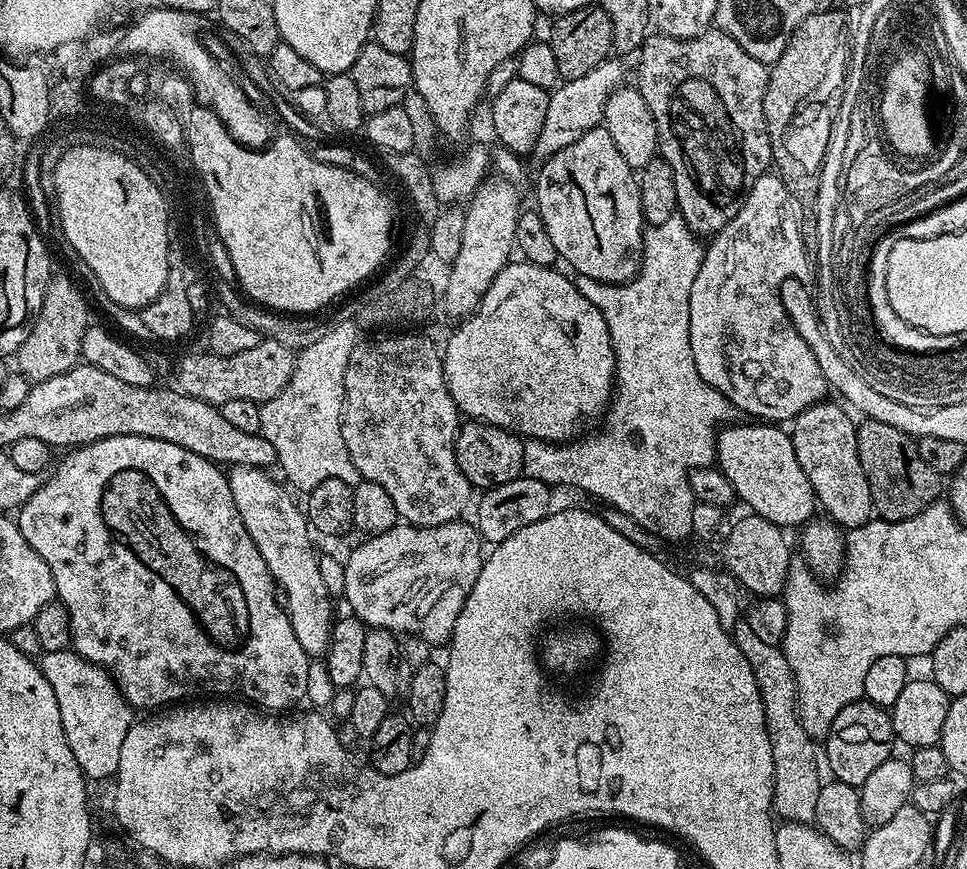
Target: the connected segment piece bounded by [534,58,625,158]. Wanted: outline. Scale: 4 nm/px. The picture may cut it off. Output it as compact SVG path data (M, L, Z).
M615 58L603 60L601 64L594 66L594 70L586 70L582 78L557 83L548 94L546 122L535 146L535 155L540 155L540 158L550 157L558 150L570 146L570 142L578 142L582 134L601 127L604 107L610 94L624 83L624 68Z

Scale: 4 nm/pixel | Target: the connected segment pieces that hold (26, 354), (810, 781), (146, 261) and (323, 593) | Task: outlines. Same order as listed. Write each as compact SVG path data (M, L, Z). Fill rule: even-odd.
M53 275L46 286L42 310L32 323L26 342L14 353L19 375L31 382L37 382L66 371L81 363L82 338L90 327L88 304L80 288L68 276Z
M746 622L731 625L730 631L738 650L742 650L742 658L746 658L746 662L750 662L750 670L754 670L754 678L758 682L758 690L766 714L766 726L774 754L774 774L776 775L772 780L772 806L775 815L781 821L789 824L812 824L816 819L816 803L822 777L820 777L820 768L816 765L816 756L818 760L817 745L806 734L806 730L802 730L802 722L798 718L796 683L790 670L790 664L786 662L783 651L777 645L762 642L762 638L758 638L758 634L754 634L754 630L750 630L750 626Z
M92 149L72 152L58 162L54 196L60 200L63 209L58 216L58 228L60 224L69 246L76 251L77 258L92 271L93 278L100 283L107 299L123 308L139 310L154 302L158 294L162 294L168 277L170 247L170 240L164 236L164 205L152 184L132 164L121 160L119 156L94 152Z
M232 466L227 473L228 485L246 532L258 547L276 586L286 592L288 606L285 612L294 635L310 658L318 658L328 649L332 621L336 616L332 606L334 599L321 579L319 557L312 548L307 515L288 494L289 489L267 474L262 468Z

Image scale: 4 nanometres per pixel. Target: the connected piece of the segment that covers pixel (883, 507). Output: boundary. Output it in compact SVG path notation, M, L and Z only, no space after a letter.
M861 419L856 425L858 438L858 458L862 462L862 470L866 474L866 482L870 482L870 498L875 515L881 520L905 520L914 518L926 506L930 506L941 495L942 477L922 458L918 458L916 440L907 436L902 430L894 430L894 426L886 426L886 422L874 422Z

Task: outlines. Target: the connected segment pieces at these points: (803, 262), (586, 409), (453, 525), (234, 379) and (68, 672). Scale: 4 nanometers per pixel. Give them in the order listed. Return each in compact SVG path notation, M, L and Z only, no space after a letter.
M765 174L758 177L748 192L747 198L744 199L742 210L738 210L734 219L707 241L702 266L698 270L698 278L694 278L694 286L690 286L690 330L688 333L690 334L690 350L694 354L694 366L698 366L698 374L702 374L702 378L706 382L710 382L710 386L718 389L743 415L745 412L748 415L745 417L759 418L764 422L784 422L780 420L791 422L802 410L821 403L827 397L824 395L829 395L830 392L826 378L822 374L822 366L818 366L818 358L814 358L814 353L810 351L810 346L806 346L802 334L798 334L798 330L794 330L794 322L790 322L790 318L786 318L786 310L782 310L780 301L780 288L787 280L808 282L811 281L811 276L812 279L814 276L813 261L810 259L810 254L808 258L808 252L804 249L804 228L800 225L800 216L802 216L802 210L794 198L794 194L790 194L783 176Z
M527 262L516 263L508 263L500 271L498 278L494 278L490 282L486 294L480 299L480 305L469 316L463 317L457 323L460 325L457 326L456 333L449 338L448 345L443 345L442 359L446 386L450 398L454 398L457 413L463 414L469 421L493 424L495 428L504 428L507 432L519 433L521 437L528 440L546 440L550 444L562 444L579 437L582 432L580 427L587 420L597 419L596 421L599 421L608 411L616 379L616 355L610 338L610 330L606 326L606 318L602 318L598 306L594 306L594 302L590 302L590 298L583 296L573 281L571 284L562 273L556 272L555 267L547 268Z
M461 518L442 526L418 528L415 524L397 522L390 530L377 536L361 539L361 544L343 561L345 570L345 592L351 615L357 616L368 628L389 628L397 634L421 636L427 644L447 645L458 622L458 614L466 606L474 582L486 559L486 548L476 531L475 523Z
M261 338L258 346L253 346L251 350L242 350L242 354L215 356L213 352L201 350L179 357L175 365L174 380L177 380L175 383L181 392L208 404L219 406L233 398L246 398L261 405L287 386L292 377L293 363L294 352L289 345Z
M68 648L57 652L45 652L39 657L38 663L46 682L50 682L50 690L54 690L54 699L58 702L58 714L62 714L62 730L66 730L66 742L70 750L74 750L78 766L89 781L111 781L118 772L118 758L122 758L122 742L134 723L132 705L125 702L120 687L112 681L111 674L105 668L100 668L94 662L82 658L77 652Z

